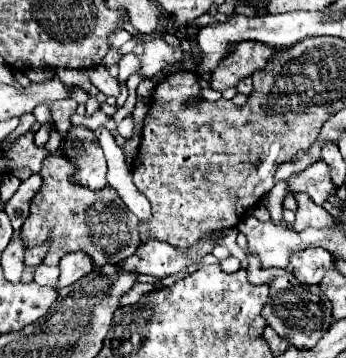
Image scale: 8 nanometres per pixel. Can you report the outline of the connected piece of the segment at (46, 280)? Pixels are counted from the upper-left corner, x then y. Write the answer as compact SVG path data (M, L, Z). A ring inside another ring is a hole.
M38 264L34 268L34 282L40 284L40 286L56 286L56 280L58 280L58 268L54 266L46 266L46 264Z

